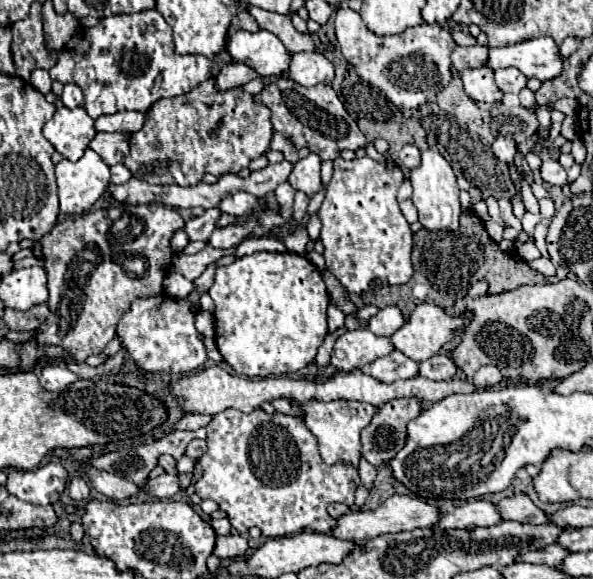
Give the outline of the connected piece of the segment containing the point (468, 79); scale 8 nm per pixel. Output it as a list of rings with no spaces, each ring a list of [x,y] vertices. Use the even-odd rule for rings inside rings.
[[[487,66],[475,68],[475,70],[463,70],[461,80],[463,80],[465,92],[467,92],[475,102],[493,104],[493,102],[499,102],[499,100],[503,98],[503,92],[495,86],[493,70],[487,68]]]

